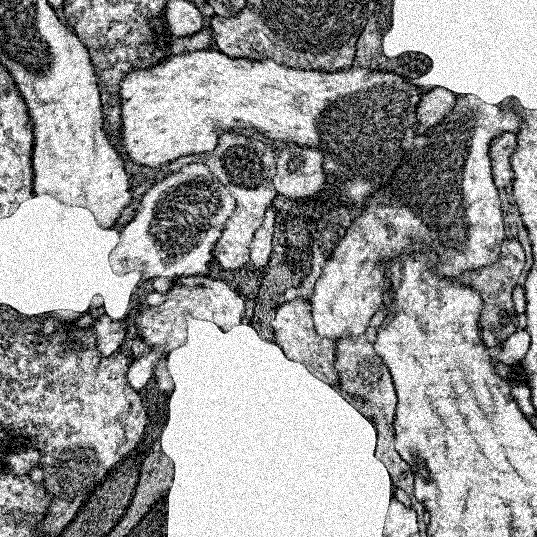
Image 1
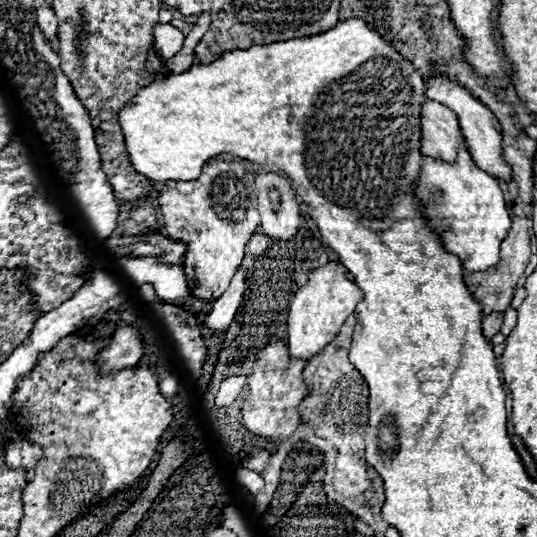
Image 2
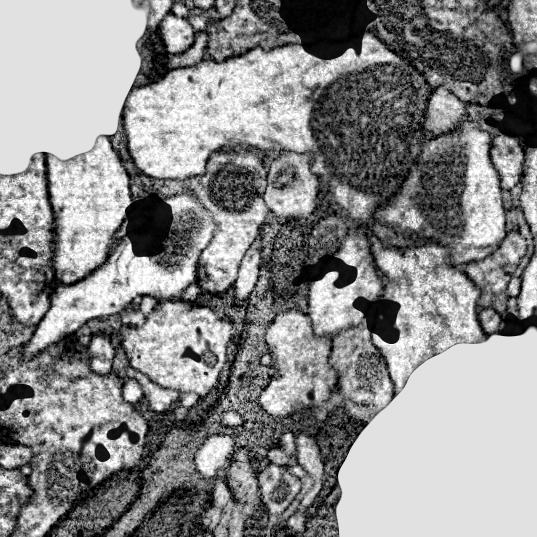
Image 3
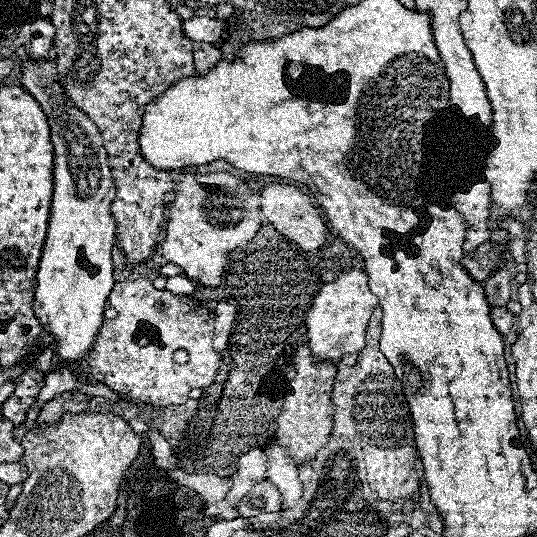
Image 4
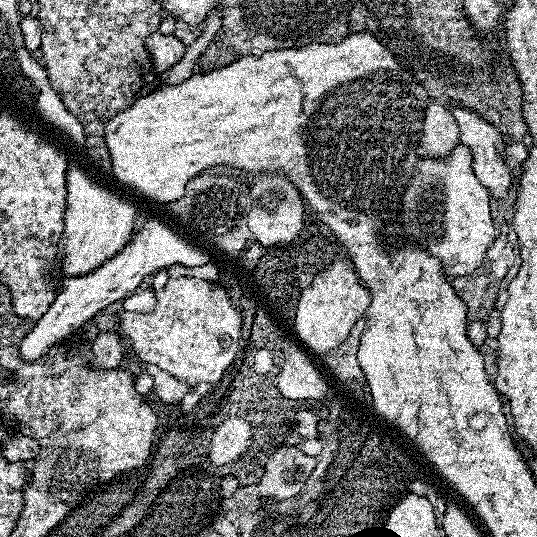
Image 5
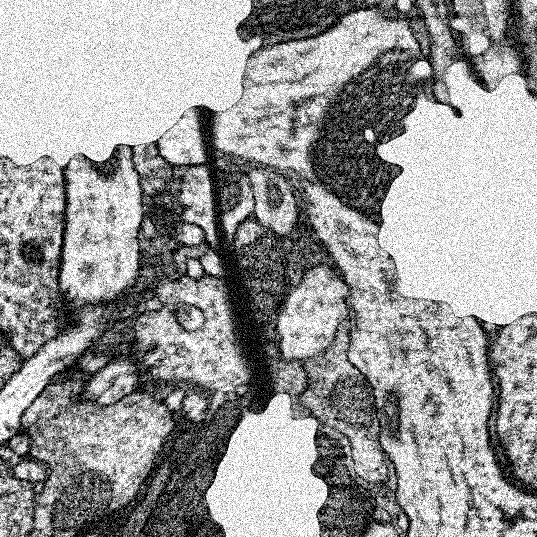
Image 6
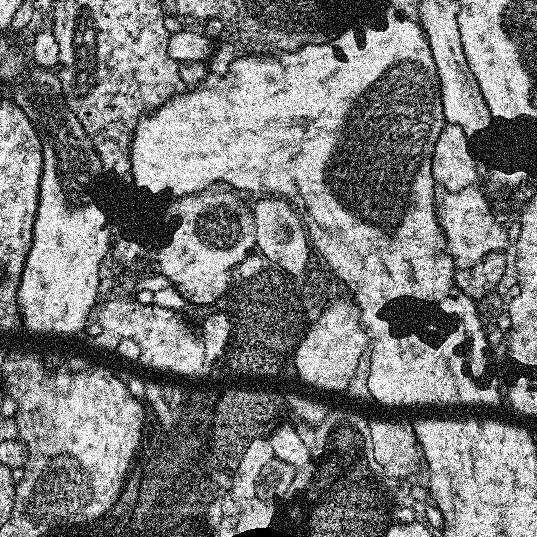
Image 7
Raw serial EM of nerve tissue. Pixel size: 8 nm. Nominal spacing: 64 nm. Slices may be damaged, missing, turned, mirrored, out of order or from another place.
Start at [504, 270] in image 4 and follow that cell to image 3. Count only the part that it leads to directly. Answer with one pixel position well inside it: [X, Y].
[490, 319]

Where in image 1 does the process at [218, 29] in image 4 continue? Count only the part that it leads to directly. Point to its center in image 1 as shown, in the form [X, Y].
[184, 18]

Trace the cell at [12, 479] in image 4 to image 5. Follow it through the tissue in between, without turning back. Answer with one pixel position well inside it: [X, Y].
[16, 448]

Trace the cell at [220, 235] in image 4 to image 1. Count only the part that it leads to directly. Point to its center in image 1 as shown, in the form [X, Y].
[244, 166]

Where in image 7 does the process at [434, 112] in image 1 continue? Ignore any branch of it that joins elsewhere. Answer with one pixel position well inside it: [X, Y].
[453, 163]

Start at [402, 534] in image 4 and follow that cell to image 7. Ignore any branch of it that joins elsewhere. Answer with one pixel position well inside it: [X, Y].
[401, 515]

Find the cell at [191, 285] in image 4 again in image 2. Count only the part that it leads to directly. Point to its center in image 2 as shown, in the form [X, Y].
[104, 290]

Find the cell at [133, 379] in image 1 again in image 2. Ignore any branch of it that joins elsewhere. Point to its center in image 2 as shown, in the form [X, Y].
[169, 386]

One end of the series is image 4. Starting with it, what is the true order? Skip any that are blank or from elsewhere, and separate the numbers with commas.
4, 7, 6, 2, 5, 3, 1

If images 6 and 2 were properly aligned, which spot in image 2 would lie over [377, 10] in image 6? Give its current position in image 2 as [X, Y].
[366, 10]

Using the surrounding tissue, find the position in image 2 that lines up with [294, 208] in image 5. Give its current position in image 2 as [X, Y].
[292, 200]

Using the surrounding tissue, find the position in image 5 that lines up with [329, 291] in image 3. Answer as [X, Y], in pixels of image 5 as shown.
[318, 304]

